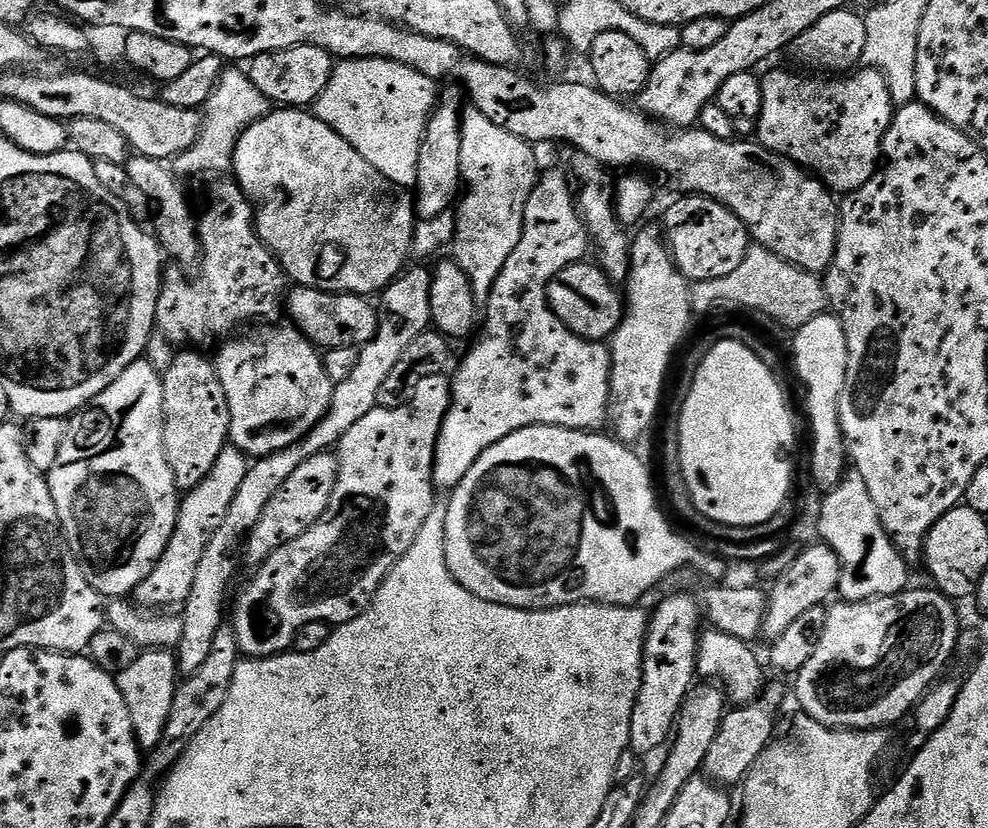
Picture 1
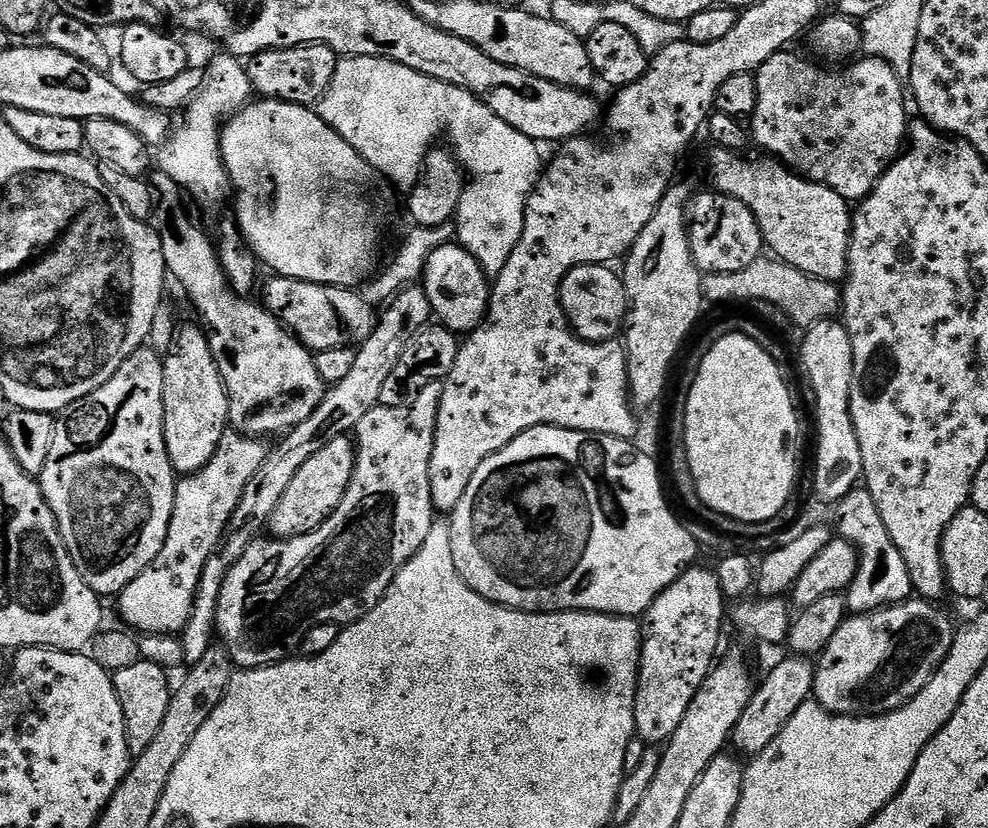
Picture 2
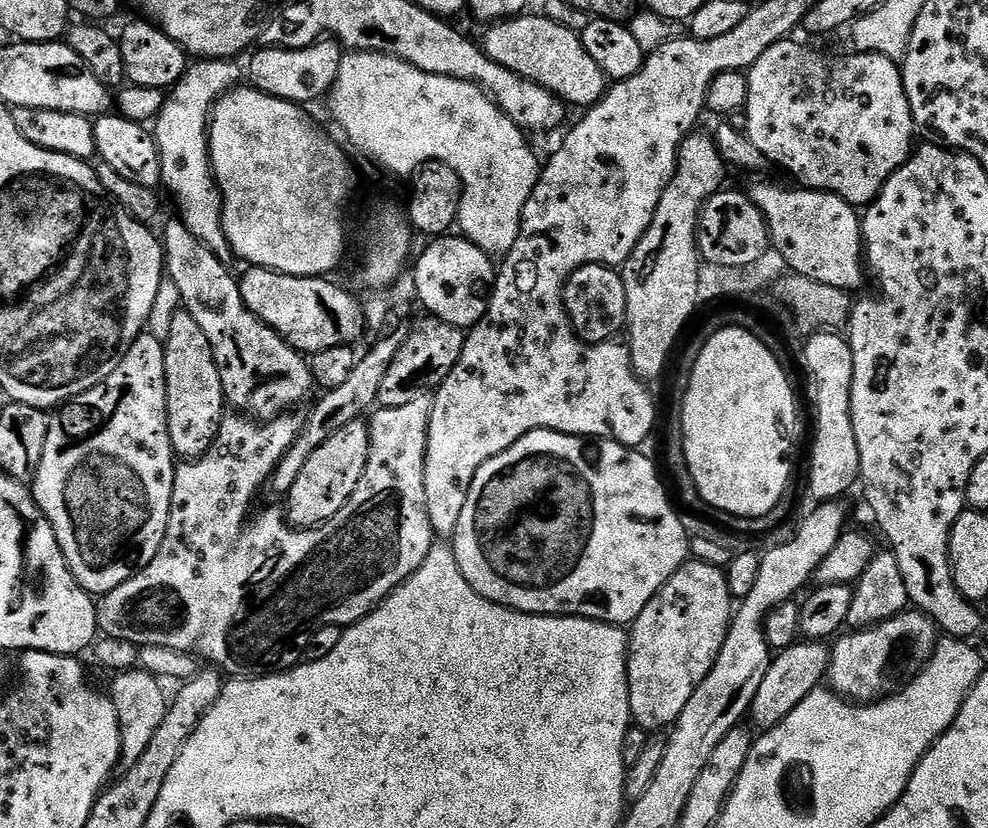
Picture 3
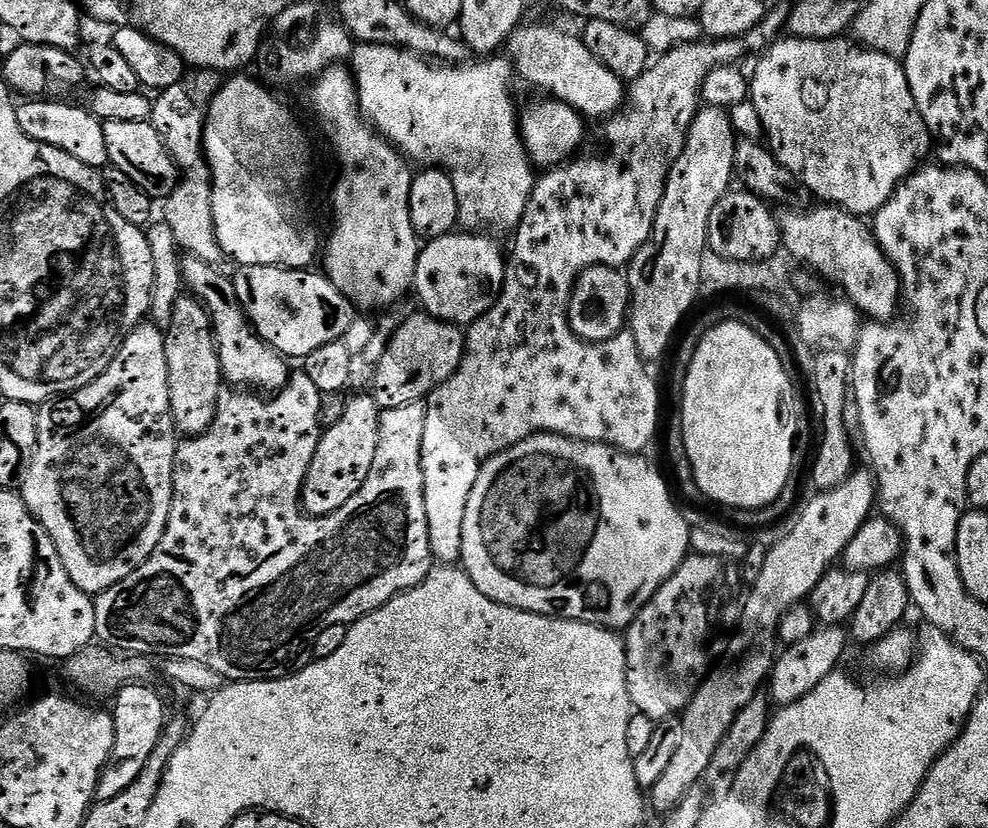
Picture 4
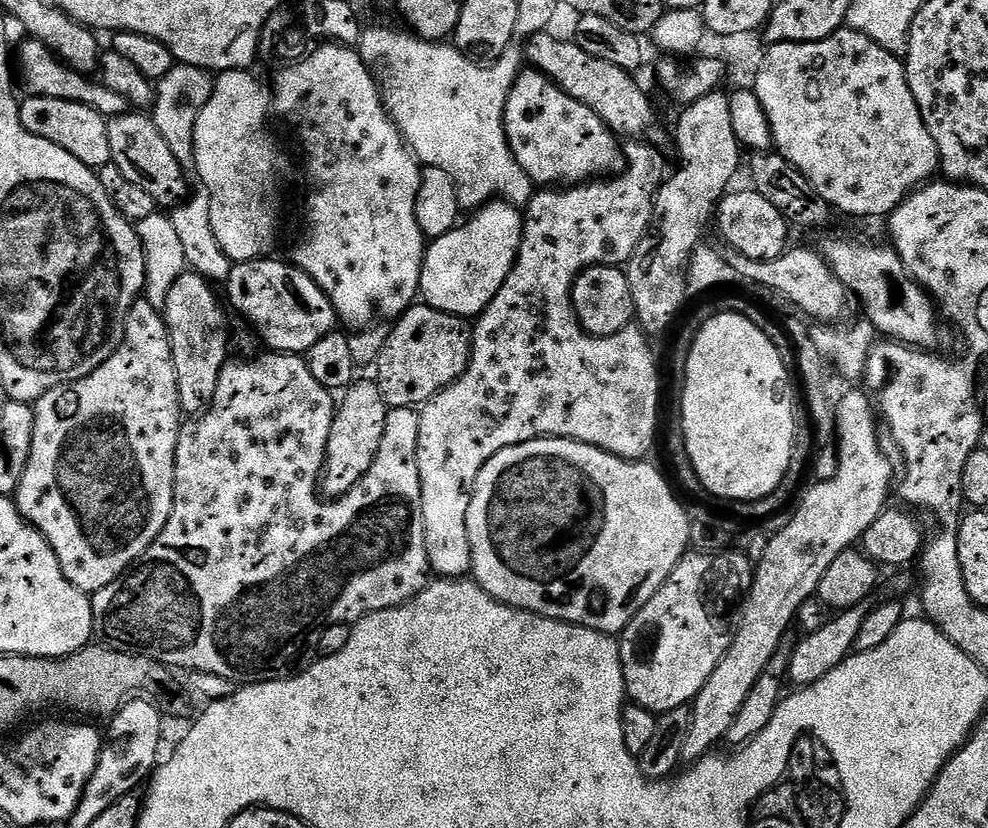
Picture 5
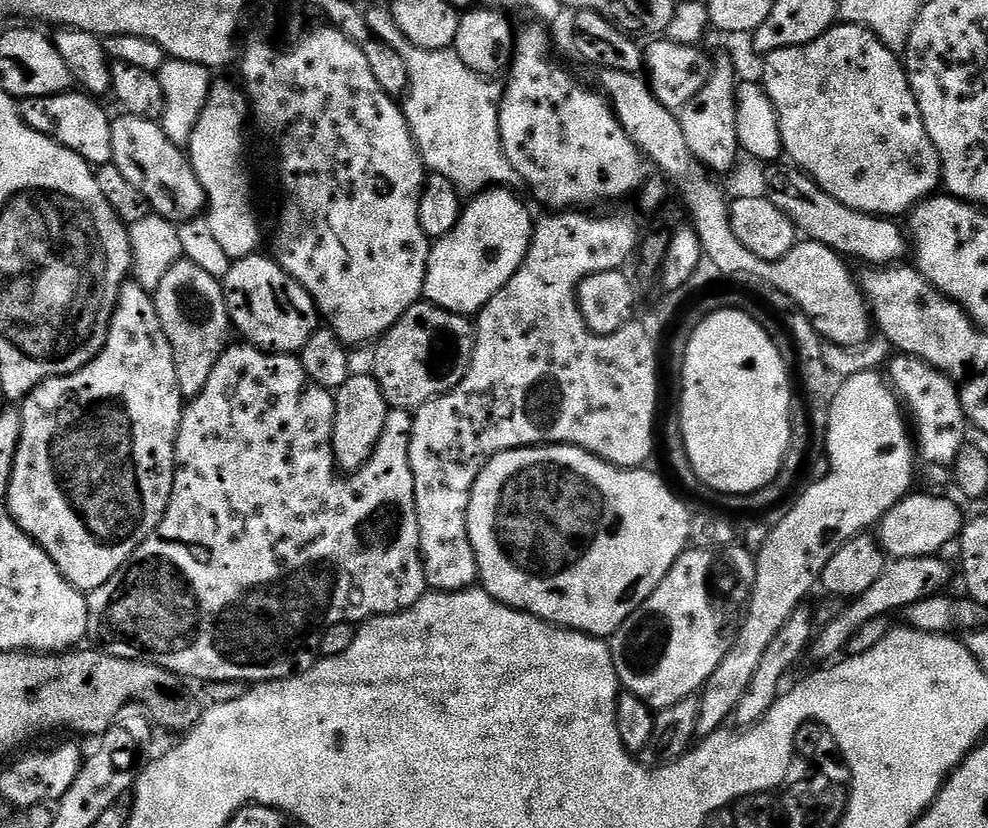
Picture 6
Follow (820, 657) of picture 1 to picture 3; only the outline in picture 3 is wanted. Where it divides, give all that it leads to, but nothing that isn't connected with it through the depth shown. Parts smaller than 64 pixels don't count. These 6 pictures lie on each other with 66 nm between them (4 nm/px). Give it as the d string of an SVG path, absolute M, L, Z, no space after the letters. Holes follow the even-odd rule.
M919 610L899 612L894 618L875 624L873 628L852 630L847 634L849 636L841 635L835 641L836 645L834 643L831 645L832 660L828 663L826 680L836 695L857 704L874 704L878 700L887 700L889 696L896 695L928 665L928 660L934 654L938 643L936 624Z

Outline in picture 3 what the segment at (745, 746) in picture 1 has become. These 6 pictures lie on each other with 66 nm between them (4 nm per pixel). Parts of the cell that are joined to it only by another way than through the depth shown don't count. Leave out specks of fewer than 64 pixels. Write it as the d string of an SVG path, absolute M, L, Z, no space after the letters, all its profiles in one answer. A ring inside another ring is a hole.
M801 639L786 649L777 651L772 658L772 665L766 670L766 678L762 678L762 686L758 686L758 694L754 694L754 702L750 709L750 720L757 729L767 730L775 724L780 724L810 694L815 688L821 687L822 681L828 675L828 663L832 653L827 643Z

